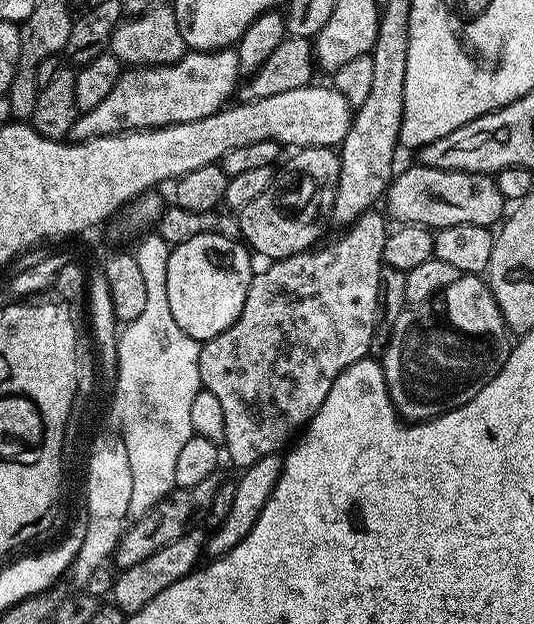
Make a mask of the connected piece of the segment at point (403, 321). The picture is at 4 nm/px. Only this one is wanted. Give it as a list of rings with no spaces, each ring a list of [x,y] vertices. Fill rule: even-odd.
[[[461,274],[450,286],[446,286],[436,296],[432,296],[426,302],[405,307],[400,317],[396,320],[396,325],[388,336],[388,346],[382,352],[382,367],[384,370],[384,381],[388,387],[388,393],[392,399],[392,405],[400,413],[401,417],[408,422],[419,422],[422,420],[432,420],[435,416],[441,416],[444,412],[454,410],[466,402],[470,402],[481,392],[485,386],[498,375],[504,368],[506,358],[512,353],[514,347],[514,336],[510,331],[508,323],[504,321],[502,310],[494,298],[492,289],[488,287],[487,279],[476,274]]]

